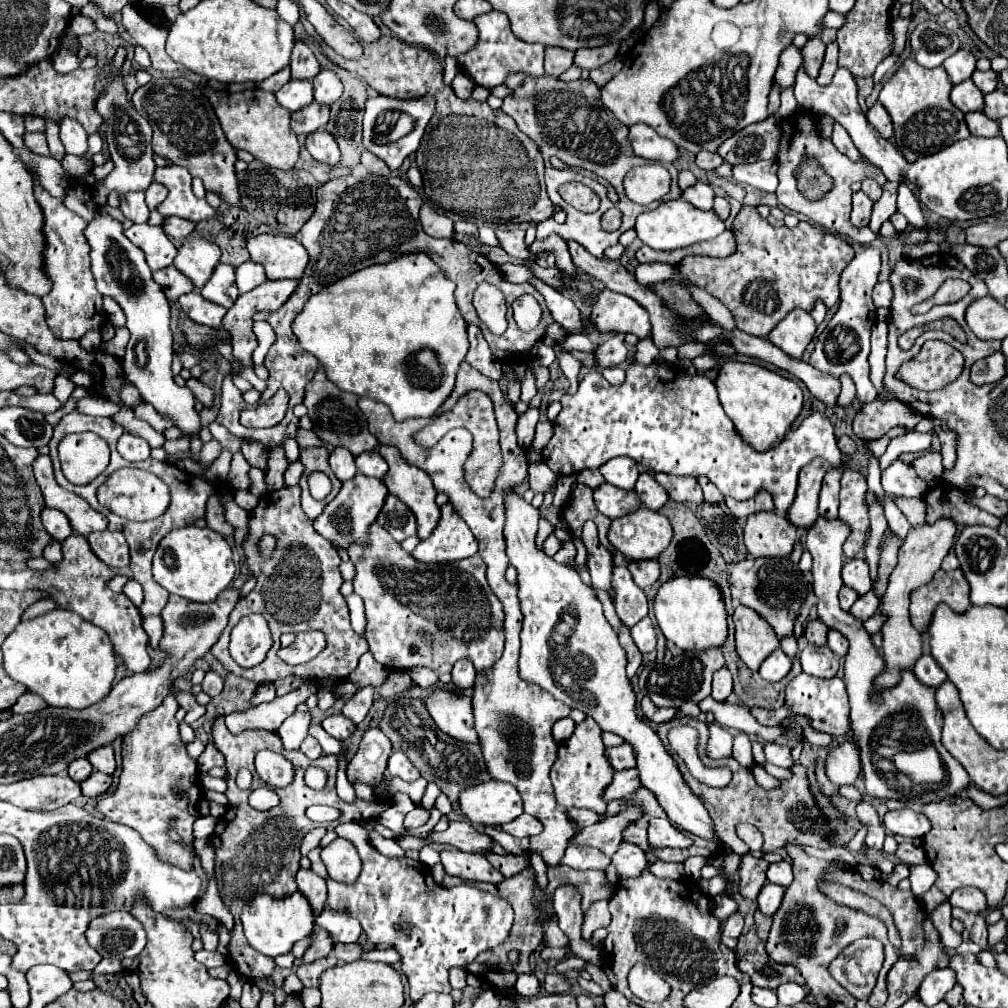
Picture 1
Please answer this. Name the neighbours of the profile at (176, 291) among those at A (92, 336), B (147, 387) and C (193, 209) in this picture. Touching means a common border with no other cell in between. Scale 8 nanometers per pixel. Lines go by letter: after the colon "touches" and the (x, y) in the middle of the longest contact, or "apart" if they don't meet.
A: apart
B: touches (160, 287)
C: apart

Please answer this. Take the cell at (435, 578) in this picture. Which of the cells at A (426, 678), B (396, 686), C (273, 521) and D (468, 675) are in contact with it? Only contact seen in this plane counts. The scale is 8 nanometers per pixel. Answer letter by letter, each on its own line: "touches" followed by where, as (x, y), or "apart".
A: touches (424, 665)
B: touches (400, 670)
C: touches (367, 641)
D: touches (470, 660)

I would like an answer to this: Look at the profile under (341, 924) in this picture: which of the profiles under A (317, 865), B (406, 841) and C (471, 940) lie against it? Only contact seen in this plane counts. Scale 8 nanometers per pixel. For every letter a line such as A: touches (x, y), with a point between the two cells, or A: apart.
A: apart
B: apart
C: touches (347, 912)

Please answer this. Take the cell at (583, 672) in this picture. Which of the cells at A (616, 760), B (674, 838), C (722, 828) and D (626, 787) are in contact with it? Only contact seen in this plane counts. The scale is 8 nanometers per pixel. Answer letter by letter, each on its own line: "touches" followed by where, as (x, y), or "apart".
A: touches (632, 750)
B: touches (675, 824)
C: touches (692, 790)
D: touches (639, 775)

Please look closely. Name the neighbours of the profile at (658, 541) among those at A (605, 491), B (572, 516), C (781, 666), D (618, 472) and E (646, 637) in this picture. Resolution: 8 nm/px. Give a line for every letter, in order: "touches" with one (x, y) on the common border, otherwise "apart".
A: touches (626, 513)
B: touches (608, 537)
C: apart
D: apart
E: apart

